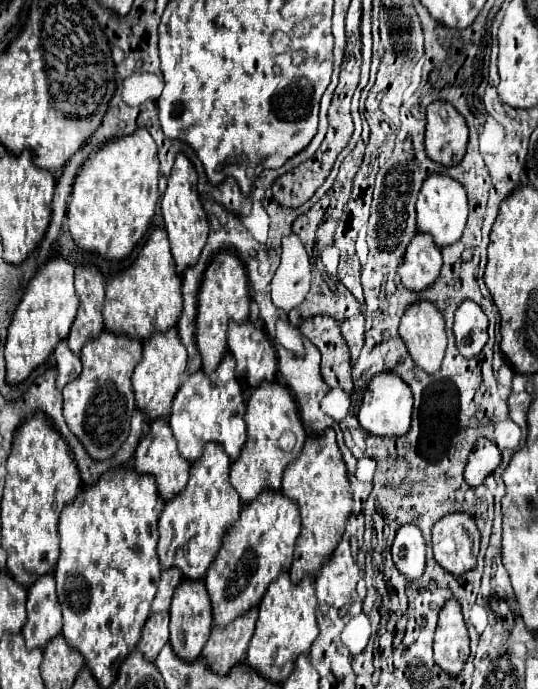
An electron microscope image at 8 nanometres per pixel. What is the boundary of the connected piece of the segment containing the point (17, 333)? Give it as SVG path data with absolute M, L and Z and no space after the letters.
M50 257L30 279L28 289L14 311L6 339L6 381L24 381L34 367L42 365L54 351L56 343L68 337L70 325L78 311L78 293L74 289L74 265L62 257Z

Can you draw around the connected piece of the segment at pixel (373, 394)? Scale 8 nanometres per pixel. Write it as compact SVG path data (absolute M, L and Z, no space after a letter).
M394 373L376 375L362 399L358 409L358 421L362 429L376 437L402 437L410 431L410 415L412 415L412 393L408 385Z

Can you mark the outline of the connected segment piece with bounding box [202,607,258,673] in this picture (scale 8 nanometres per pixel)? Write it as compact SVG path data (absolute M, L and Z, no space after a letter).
M258 607L248 609L244 615L236 617L230 625L214 627L208 643L202 649L208 665L218 673L228 673L228 669L240 663L246 655L248 643L254 633L254 623L258 619Z

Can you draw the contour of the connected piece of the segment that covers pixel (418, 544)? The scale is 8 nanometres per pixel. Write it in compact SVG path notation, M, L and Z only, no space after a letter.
M404 525L398 529L392 545L392 561L406 581L416 581L424 573L424 539L416 525Z

